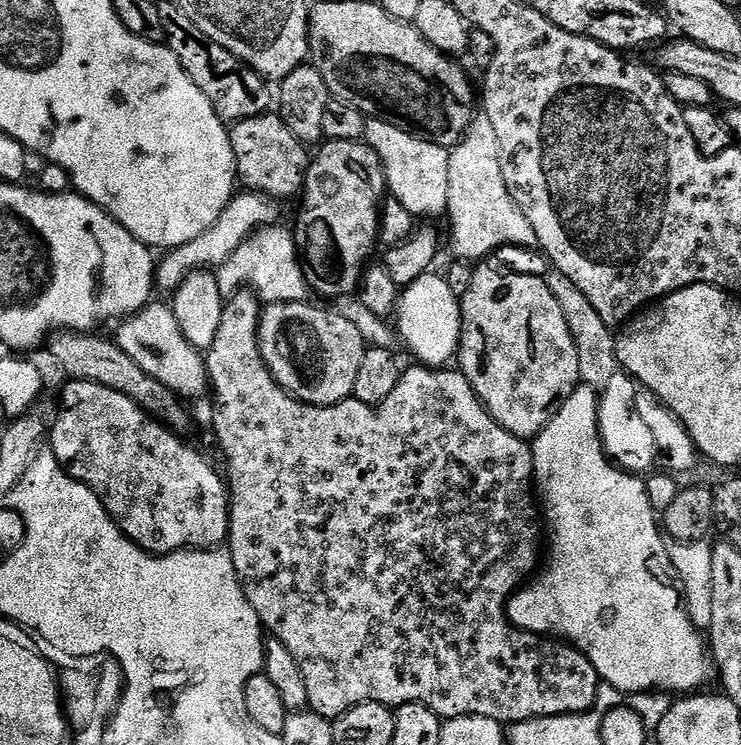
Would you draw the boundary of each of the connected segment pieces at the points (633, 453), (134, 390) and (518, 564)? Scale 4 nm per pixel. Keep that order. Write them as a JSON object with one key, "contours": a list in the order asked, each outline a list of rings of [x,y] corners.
{"contours":[[[[619,370],[610,379],[599,397],[599,428],[605,453],[623,471],[630,474],[644,474],[655,467],[659,453],[652,430],[644,424],[635,411],[634,399],[638,384],[628,373]]],[[[61,330],[53,332],[47,341],[46,349],[52,355],[52,360],[65,372],[68,378],[73,380],[85,380],[86,382],[101,383],[102,386],[116,390],[122,395],[130,397],[135,404],[140,404],[145,412],[155,419],[165,423],[173,430],[181,430],[188,424],[188,412],[183,408],[181,401],[175,392],[146,374],[142,367],[111,339],[99,340],[96,334],[87,332],[70,332]]],[[[244,296],[241,300],[232,298],[225,303],[224,313],[220,319],[218,330],[214,334],[214,342],[206,352],[206,363],[208,368],[208,378],[211,391],[215,394],[216,400],[220,403],[220,412],[212,416],[212,428],[216,431],[216,440],[220,443],[220,448],[224,451],[224,456],[228,459],[228,472],[226,476],[227,490],[230,493],[230,511],[228,513],[228,539],[226,541],[227,551],[232,553],[232,561],[236,567],[236,577],[244,587],[244,598],[247,607],[251,609],[257,620],[265,629],[272,631],[271,635],[294,654],[302,674],[306,678],[306,688],[308,690],[308,705],[311,711],[325,716],[327,720],[335,721],[337,716],[343,712],[348,712],[359,704],[385,704],[390,709],[398,709],[404,704],[424,704],[431,712],[444,720],[453,720],[459,716],[485,716],[491,720],[497,720],[501,726],[516,724],[523,726],[528,720],[541,720],[547,716],[571,716],[582,712],[593,711],[597,706],[596,699],[600,696],[602,681],[600,675],[594,670],[594,666],[577,648],[573,648],[567,642],[557,642],[552,638],[545,638],[543,635],[534,632],[523,632],[521,628],[512,625],[508,618],[508,601],[512,599],[514,593],[537,571],[536,563],[542,560],[542,516],[538,511],[538,500],[534,495],[534,469],[532,466],[532,449],[529,441],[521,440],[520,437],[507,432],[499,422],[497,422],[484,403],[476,396],[472,389],[472,383],[464,377],[464,373],[459,370],[433,370],[427,366],[415,366],[401,375],[398,386],[394,394],[390,394],[381,404],[363,404],[361,400],[349,398],[340,404],[332,404],[329,408],[314,408],[311,404],[301,404],[300,401],[288,395],[279,384],[272,378],[271,372],[264,364],[264,357],[260,354],[260,314],[262,304],[259,299]]]]}

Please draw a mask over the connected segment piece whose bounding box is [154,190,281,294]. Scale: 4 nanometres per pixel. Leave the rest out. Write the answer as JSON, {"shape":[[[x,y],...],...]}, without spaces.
{"shape":[[[244,190],[244,193],[233,195],[228,201],[228,207],[221,211],[218,222],[210,226],[198,238],[190,242],[173,247],[167,253],[168,256],[160,264],[160,269],[155,269],[154,284],[157,289],[160,288],[168,294],[175,293],[177,288],[182,287],[185,280],[197,270],[216,270],[220,265],[231,260],[233,254],[247,240],[250,240],[253,233],[260,228],[266,228],[268,225],[275,225],[281,218],[281,206],[275,199],[265,196],[259,190]]]}

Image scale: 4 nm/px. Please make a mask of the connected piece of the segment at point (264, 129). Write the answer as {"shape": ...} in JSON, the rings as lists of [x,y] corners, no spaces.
{"shape":[[[278,114],[237,120],[231,125],[230,152],[242,180],[264,180],[264,184],[292,184],[292,180],[304,180],[310,163],[309,153],[304,151],[305,145],[290,132]]]}

